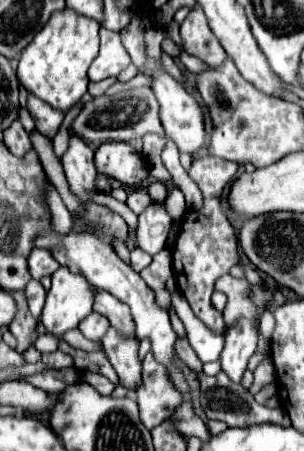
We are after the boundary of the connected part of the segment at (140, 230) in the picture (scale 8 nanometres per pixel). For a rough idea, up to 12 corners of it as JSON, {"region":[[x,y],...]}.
{"region":[[151,203],[139,215],[137,247],[149,255],[165,249],[173,219]]}

